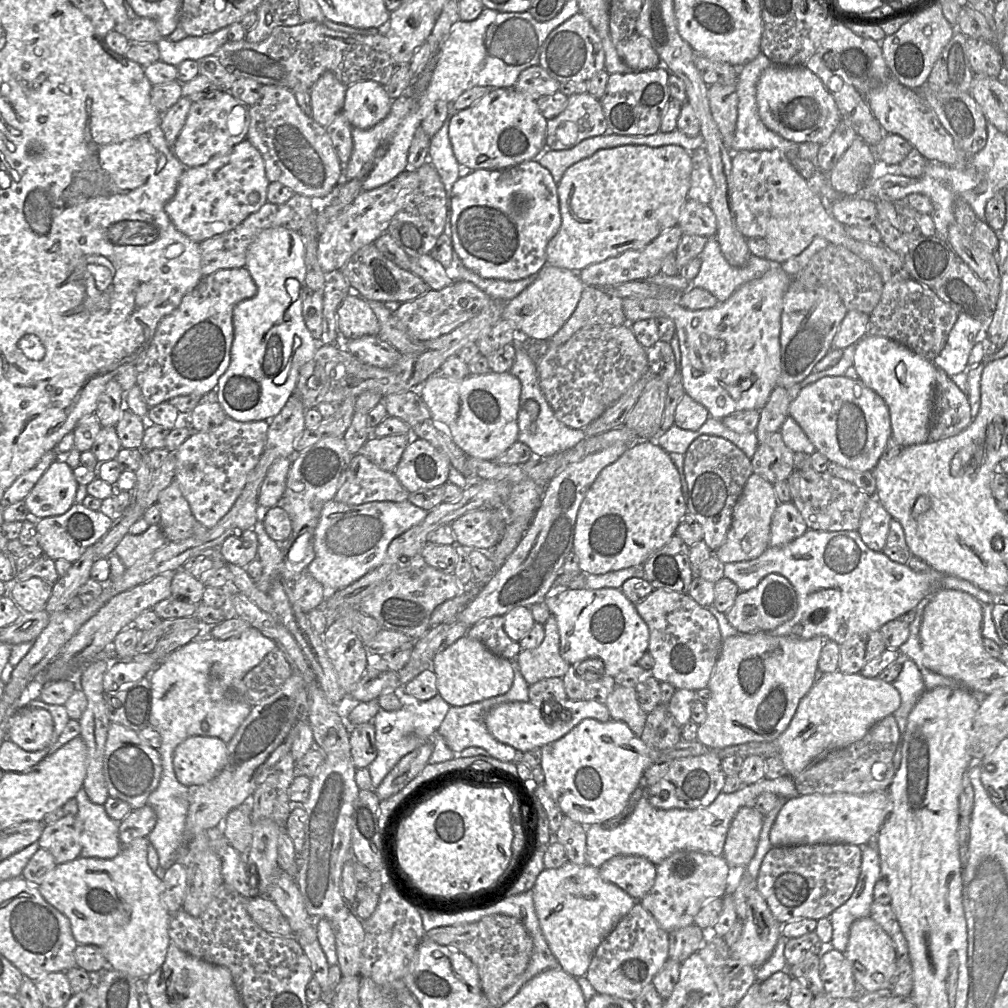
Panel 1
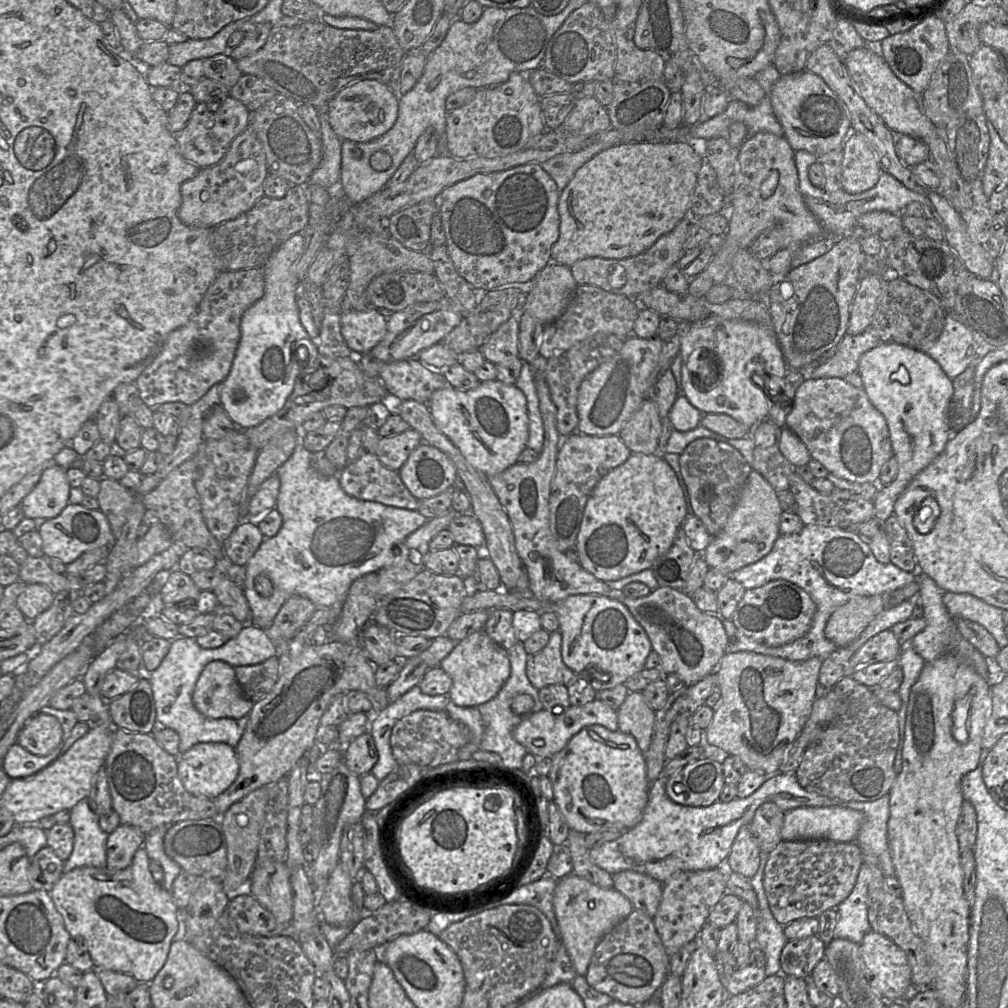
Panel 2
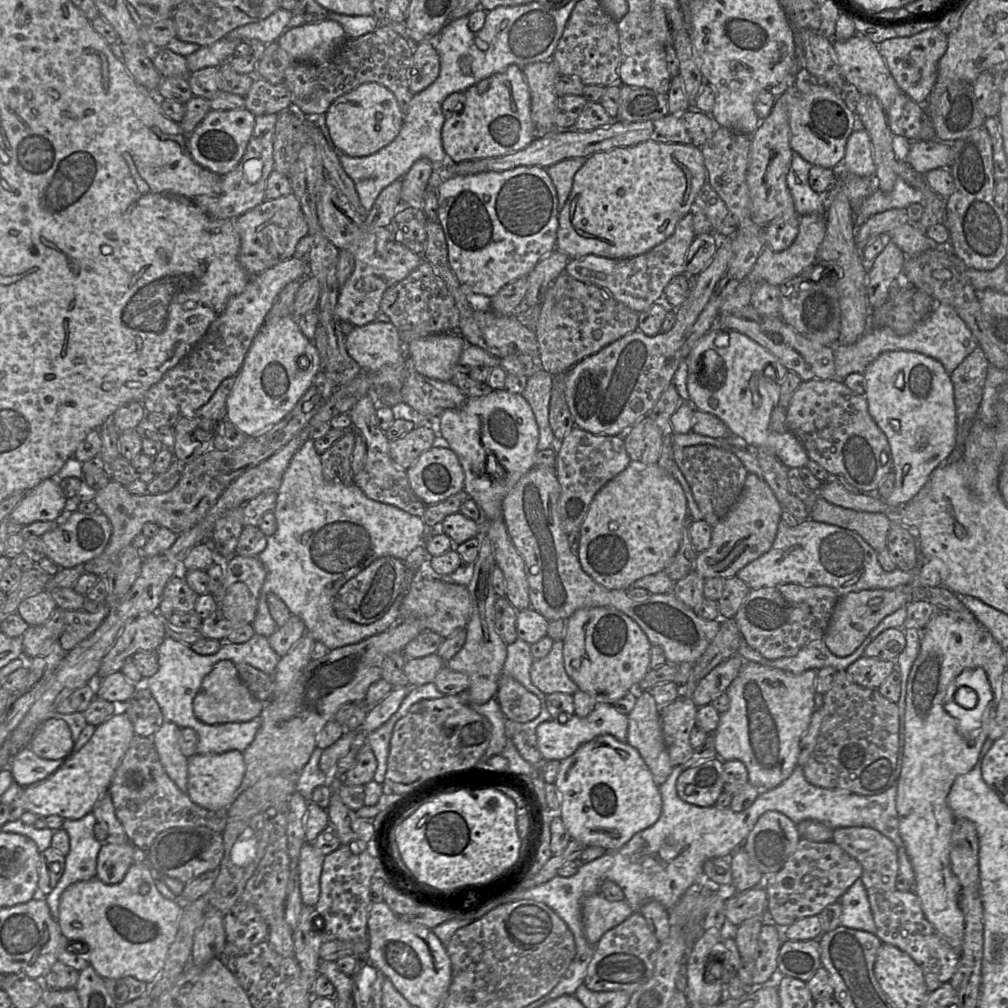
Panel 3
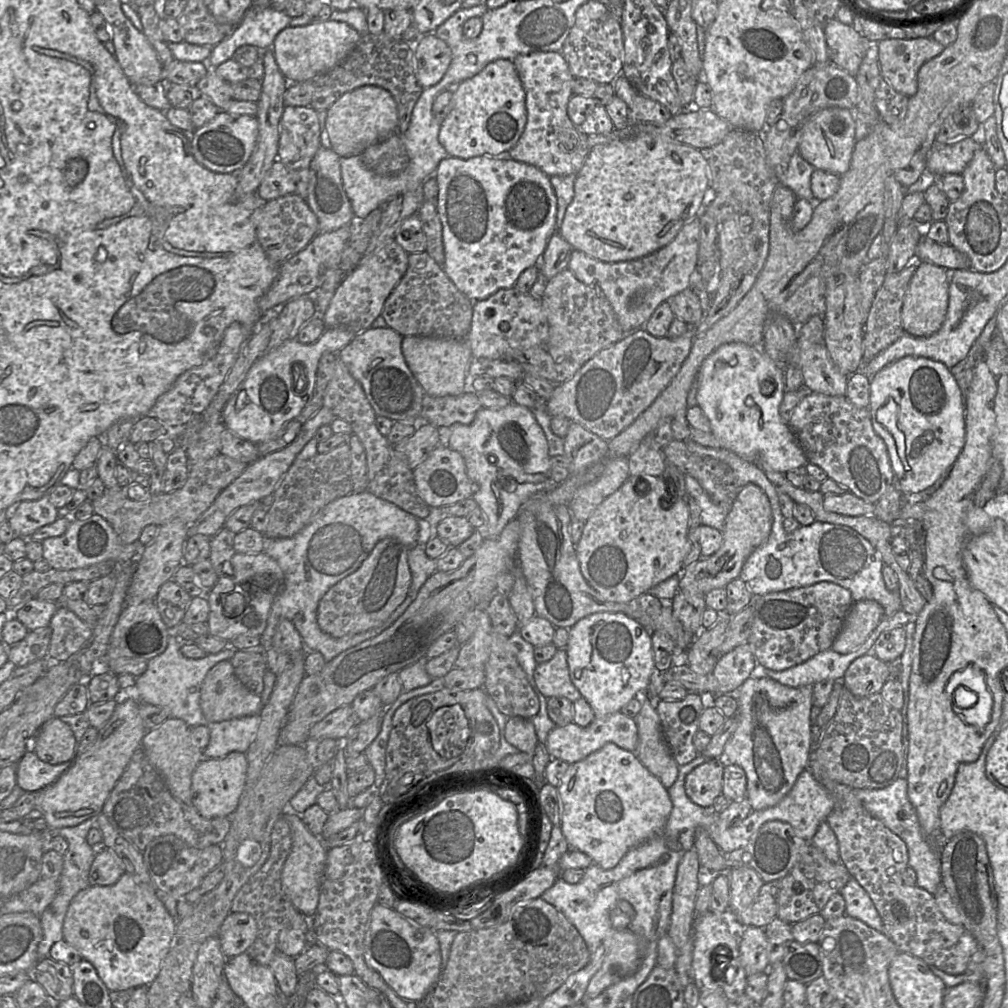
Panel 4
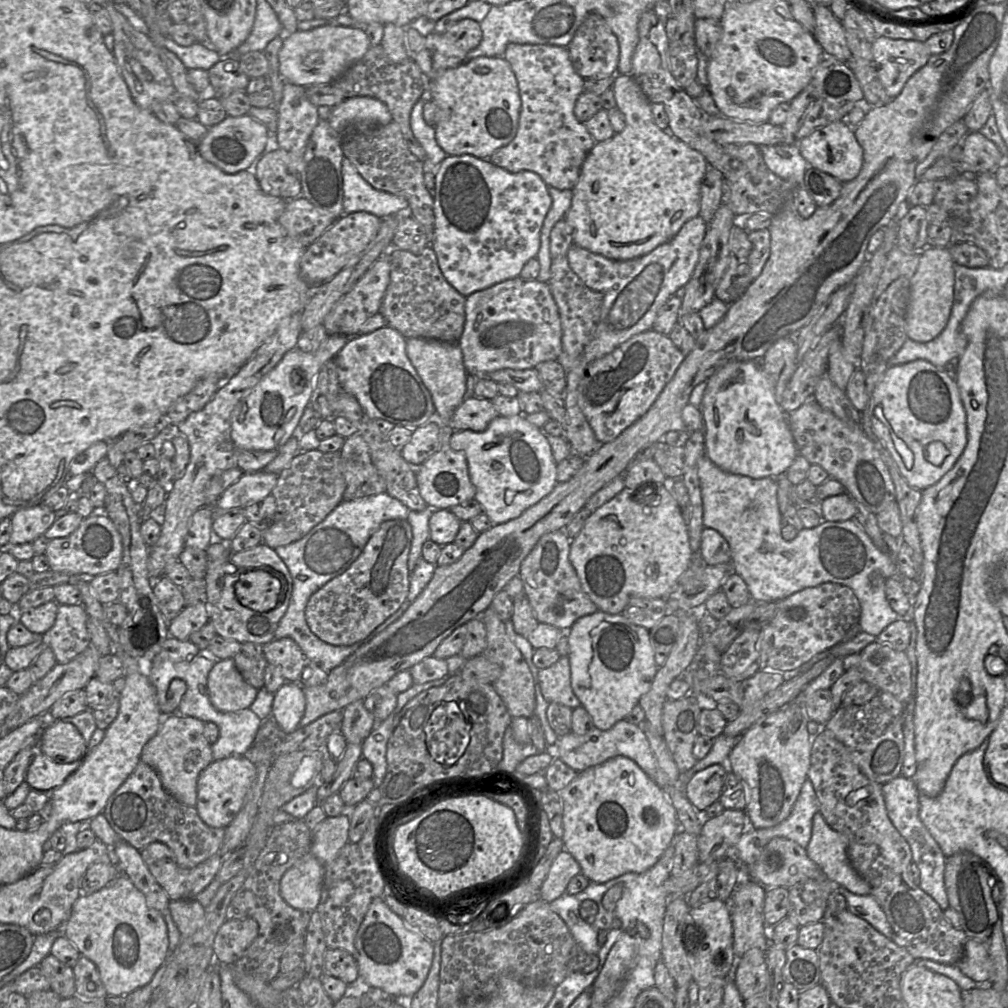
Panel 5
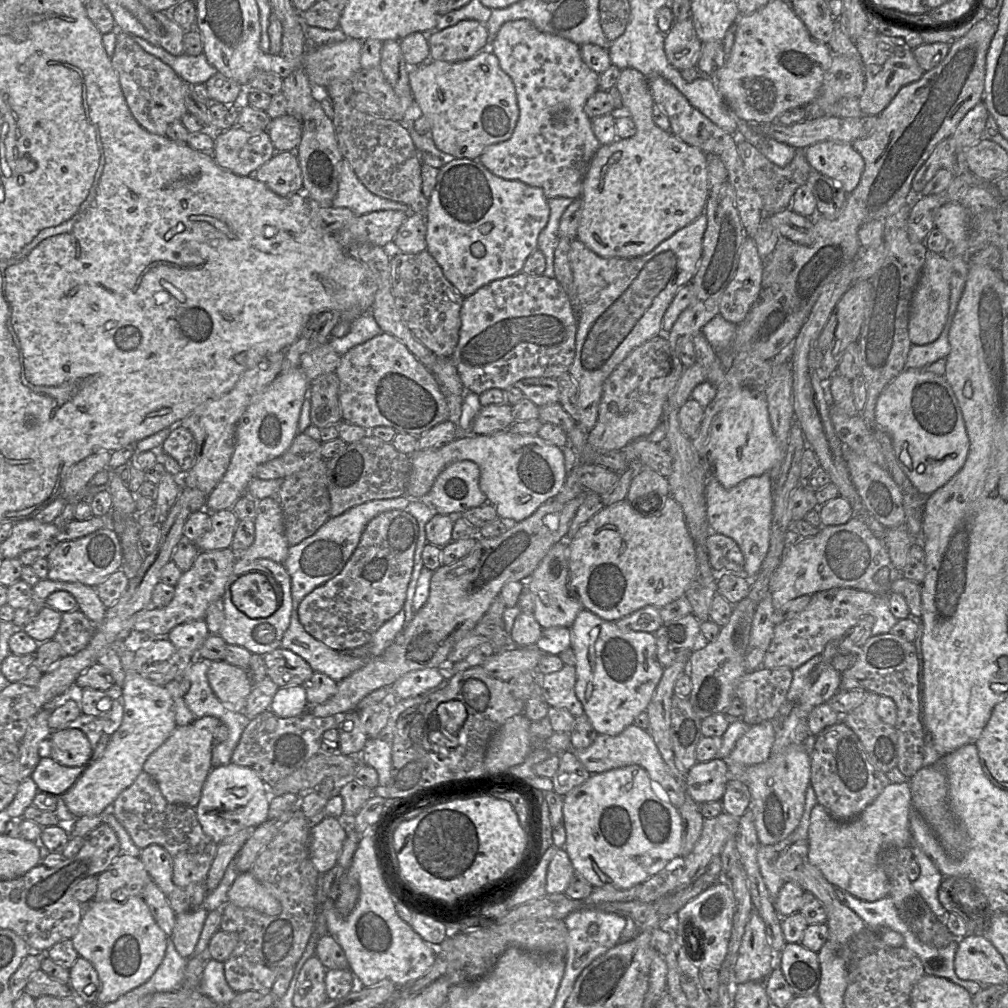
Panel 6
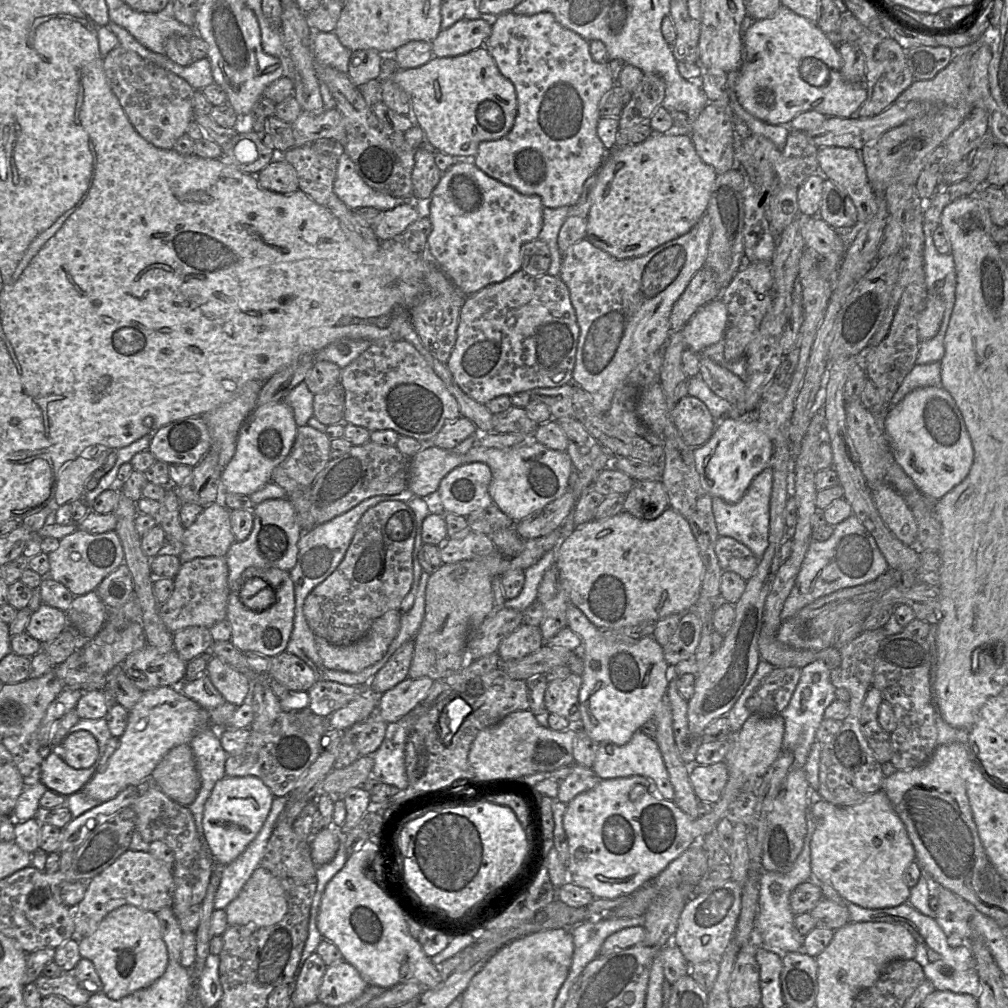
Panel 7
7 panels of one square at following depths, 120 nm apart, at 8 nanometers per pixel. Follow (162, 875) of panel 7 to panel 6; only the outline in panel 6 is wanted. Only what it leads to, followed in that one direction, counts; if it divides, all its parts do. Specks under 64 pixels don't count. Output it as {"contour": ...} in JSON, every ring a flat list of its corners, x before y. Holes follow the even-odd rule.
{"contour":[[121,853,97,878,97,891,91,900,95,902,123,902,131,896,142,897,145,886,152,880,139,857,124,853]]}

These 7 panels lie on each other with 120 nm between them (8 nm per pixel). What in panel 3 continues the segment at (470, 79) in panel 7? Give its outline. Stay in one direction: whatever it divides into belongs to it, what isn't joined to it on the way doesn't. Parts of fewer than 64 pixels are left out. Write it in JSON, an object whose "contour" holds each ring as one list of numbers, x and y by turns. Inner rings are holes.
{"contour":[[511,64,502,73,494,74,469,87,465,94,465,103,461,112,446,117,441,140,450,161,459,163,481,158,494,158,517,152,527,147,535,138,531,118,531,95,522,67]]}

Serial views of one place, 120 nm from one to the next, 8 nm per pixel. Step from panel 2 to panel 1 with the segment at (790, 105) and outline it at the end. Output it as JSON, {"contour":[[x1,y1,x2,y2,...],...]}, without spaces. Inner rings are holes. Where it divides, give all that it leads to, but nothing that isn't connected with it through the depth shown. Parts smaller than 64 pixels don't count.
{"contour":[[771,64,767,67,757,82,756,102,763,124,784,139,796,144,825,143,842,119,833,96,820,78,805,65]]}

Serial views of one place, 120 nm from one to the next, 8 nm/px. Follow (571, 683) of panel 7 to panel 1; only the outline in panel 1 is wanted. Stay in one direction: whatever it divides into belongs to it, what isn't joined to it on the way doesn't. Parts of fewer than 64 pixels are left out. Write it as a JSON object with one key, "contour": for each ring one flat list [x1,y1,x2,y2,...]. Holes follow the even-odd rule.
{"contour":[[551,614,544,624,545,636,542,643,534,649,521,650,516,657,519,670,529,686,549,678,562,678,570,665,560,655,560,636,555,617]]}

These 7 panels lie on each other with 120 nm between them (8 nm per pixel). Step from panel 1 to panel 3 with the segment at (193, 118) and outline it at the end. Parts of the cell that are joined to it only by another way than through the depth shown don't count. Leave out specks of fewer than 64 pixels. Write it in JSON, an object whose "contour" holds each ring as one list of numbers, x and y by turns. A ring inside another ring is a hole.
{"contour":[[211,109,187,136,187,146,193,160,200,166,223,176,241,161,255,126,256,116,248,109]]}

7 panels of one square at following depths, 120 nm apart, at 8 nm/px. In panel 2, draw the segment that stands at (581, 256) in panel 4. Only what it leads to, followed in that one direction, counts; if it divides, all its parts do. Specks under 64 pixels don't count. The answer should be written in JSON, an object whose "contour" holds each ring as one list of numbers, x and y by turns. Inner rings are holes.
{"contour":[[691,216,684,218,672,231,661,236,641,254,625,259,584,258,570,267,571,273,578,285,594,285,613,294,635,299,638,295,661,285,668,269,676,265,683,256,685,253,684,243,690,222]]}

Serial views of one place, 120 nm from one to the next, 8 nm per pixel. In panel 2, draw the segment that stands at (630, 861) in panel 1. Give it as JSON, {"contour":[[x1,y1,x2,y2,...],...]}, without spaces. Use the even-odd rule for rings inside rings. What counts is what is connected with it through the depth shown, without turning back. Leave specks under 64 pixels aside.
{"contour":[[631,870,616,873,612,879,614,889,626,896,634,909,653,919,660,905,663,883]]}

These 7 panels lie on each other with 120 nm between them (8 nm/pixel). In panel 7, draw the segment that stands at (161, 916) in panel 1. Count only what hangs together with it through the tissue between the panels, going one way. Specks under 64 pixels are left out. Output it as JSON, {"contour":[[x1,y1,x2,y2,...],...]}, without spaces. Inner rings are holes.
{"contour":[[126,904,107,914,90,936,78,941,82,958,89,959,110,999,120,1000,160,978,169,963,160,922,154,912]]}

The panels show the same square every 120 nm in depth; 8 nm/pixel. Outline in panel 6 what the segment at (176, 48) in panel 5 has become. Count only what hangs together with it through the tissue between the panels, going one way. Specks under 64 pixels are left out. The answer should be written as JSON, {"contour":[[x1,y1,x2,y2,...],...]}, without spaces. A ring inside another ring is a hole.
{"contour":[[131,35,133,40,147,53,157,57,170,66,184,82,191,85,205,84,218,71,208,63,204,53,198,56,182,54,174,56,160,46,155,46,145,39]]}

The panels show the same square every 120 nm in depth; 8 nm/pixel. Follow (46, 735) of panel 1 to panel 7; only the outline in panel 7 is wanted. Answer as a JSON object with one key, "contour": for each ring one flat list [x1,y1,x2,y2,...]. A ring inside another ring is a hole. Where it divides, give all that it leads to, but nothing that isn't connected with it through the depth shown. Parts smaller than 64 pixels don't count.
{"contour":[[86,730,70,732,60,744,58,751,63,760,74,769,87,769,99,758,96,738]]}

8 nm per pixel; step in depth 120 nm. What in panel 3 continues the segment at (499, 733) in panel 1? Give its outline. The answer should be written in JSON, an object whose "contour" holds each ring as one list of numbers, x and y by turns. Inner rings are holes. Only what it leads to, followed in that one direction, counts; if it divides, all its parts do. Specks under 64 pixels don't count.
{"contour":[[599,703,594,710,584,718,573,715,566,723,555,720,543,722,536,729,537,746,541,756,546,761,563,761,572,756,583,744,601,735,611,735,620,742,626,742,628,733,628,717,616,711,612,704]]}

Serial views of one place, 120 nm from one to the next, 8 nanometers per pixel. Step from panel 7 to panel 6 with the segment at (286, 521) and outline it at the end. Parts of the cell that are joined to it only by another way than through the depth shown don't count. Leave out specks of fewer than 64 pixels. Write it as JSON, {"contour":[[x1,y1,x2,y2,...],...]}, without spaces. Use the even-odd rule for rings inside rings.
{"contour":[[267,497,256,501,254,521,255,537,253,543,244,550,236,550,237,558,255,560,270,559,283,564,288,556,287,542,282,510,277,497]]}

